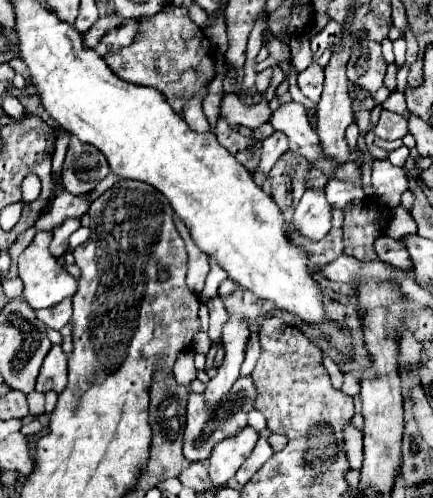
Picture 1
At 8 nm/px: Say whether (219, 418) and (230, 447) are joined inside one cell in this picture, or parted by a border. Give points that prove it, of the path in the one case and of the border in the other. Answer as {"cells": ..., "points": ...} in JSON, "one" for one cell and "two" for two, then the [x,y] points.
{"cells":"two","points":[[206,462],[207,459],[210,459],[214,446],[218,442],[221,442],[224,438],[235,436],[240,430],[244,430],[247,425]]}

